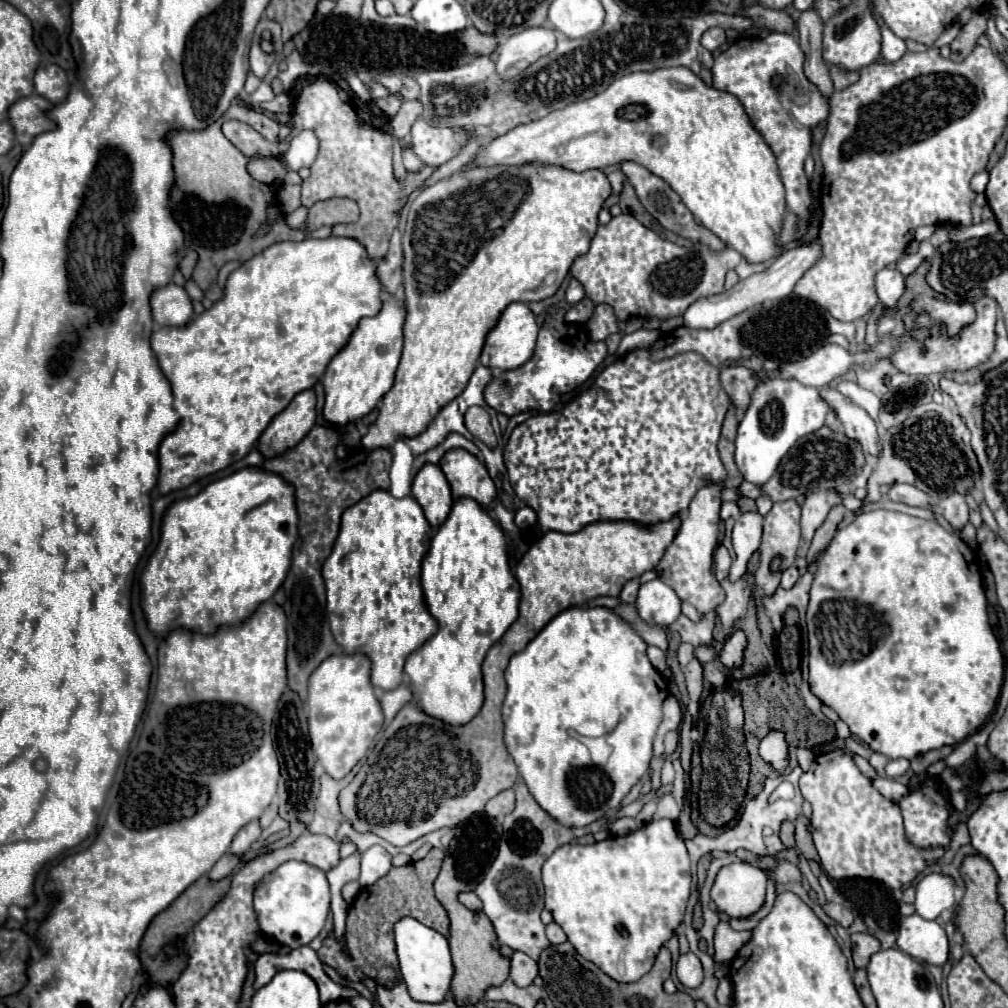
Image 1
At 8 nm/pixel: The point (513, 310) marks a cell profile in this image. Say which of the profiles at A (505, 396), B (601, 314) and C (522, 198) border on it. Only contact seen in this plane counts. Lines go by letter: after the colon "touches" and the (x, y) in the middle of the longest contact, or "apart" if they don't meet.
A: touches (529, 358)
B: apart
C: touches (496, 324)

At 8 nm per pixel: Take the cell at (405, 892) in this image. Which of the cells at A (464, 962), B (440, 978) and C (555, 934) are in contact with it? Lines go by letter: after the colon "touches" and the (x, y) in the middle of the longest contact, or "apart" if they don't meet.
A: touches (438, 899)
B: touches (395, 944)
C: apart

